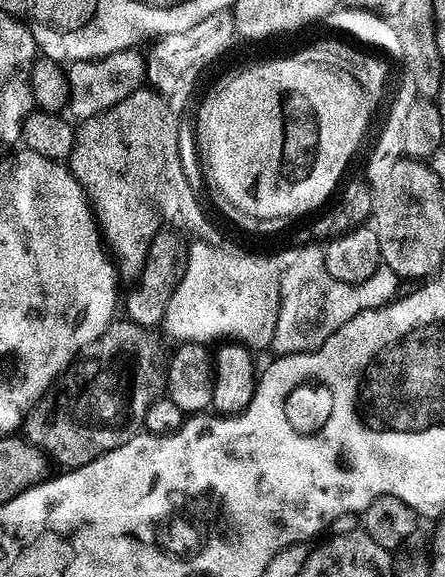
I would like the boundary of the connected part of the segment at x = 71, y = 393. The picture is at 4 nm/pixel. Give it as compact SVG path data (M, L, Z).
M129 320L111 322L99 338L83 348L82 353L66 367L58 381L27 414L24 423L26 441L43 450L62 468L73 468L88 464L96 460L96 456L104 456L104 452L120 448L120 444L128 444L128 440L143 433L148 408L156 399L163 397L166 389L168 350L162 347L161 340L154 334L157 333L151 327Z

